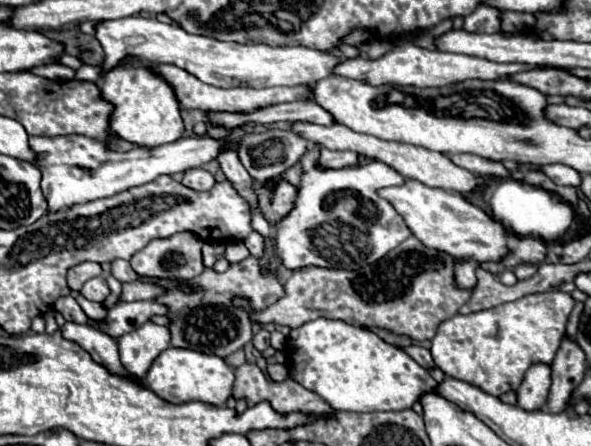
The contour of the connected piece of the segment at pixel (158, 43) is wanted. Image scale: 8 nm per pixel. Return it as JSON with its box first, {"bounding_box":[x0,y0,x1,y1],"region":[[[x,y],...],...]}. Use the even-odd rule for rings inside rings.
{"bounding_box":[96,16,338,88],"region":[[[128,16],[120,20],[108,20],[98,26],[96,38],[104,48],[104,64],[100,80],[104,80],[106,70],[114,70],[122,58],[138,58],[150,64],[174,64],[198,80],[232,88],[232,86],[250,86],[250,88],[268,88],[268,86],[300,86],[312,84],[316,80],[328,78],[334,74],[334,62],[338,56],[328,52],[310,50],[304,46],[268,46],[268,44],[236,44],[220,42],[206,36],[194,36],[182,30],[176,24],[162,24],[154,16]]]}

